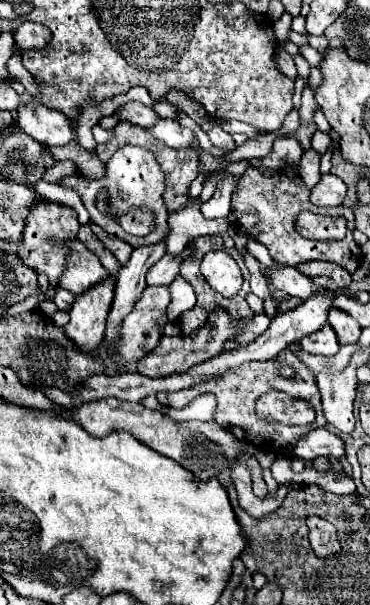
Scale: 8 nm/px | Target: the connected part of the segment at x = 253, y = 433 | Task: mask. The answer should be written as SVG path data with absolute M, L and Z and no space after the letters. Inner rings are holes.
M280 353L276 359L270 359L270 361L252 361L252 363L244 363L240 367L234 367L230 371L226 371L224 375L220 375L218 379L212 379L212 381L204 381L204 383L198 383L196 387L190 387L190 389L182 389L182 391L176 391L176 393L158 393L158 401L166 407L174 407L174 409L184 409L186 405L190 405L192 399L196 399L198 395L202 393L214 393L216 395L216 413L214 413L214 421L220 423L224 429L232 431L238 439L242 441L248 441L252 445L256 445L258 449L262 451L282 451L282 449L290 449L292 443L296 443L296 439L304 437L308 433L308 427L288 427L288 425L280 425L280 423L262 423L262 419L256 417L254 413L254 405L256 405L256 399L262 395L262 393L268 393L268 391L284 391L288 395L292 395L294 399L306 399L314 411L316 411L316 421L310 425L310 429L316 429L316 427L328 427L324 415L322 415L322 405L320 405L320 393L318 393L318 387L316 387L316 381L312 379L308 367L298 361L294 355L290 353ZM280 365L292 365L296 369L296 379L282 379L278 377L278 371L276 367Z

